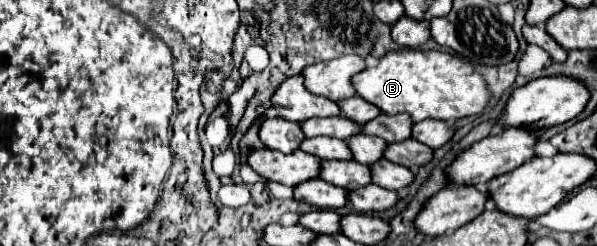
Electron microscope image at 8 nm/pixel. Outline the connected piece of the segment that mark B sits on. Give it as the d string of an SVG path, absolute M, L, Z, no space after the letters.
M388 51L380 57L376 67L354 75L352 85L362 99L374 103L382 113L408 113L414 123L424 119L446 121L478 115L490 99L482 75L476 73L470 63L444 51Z

